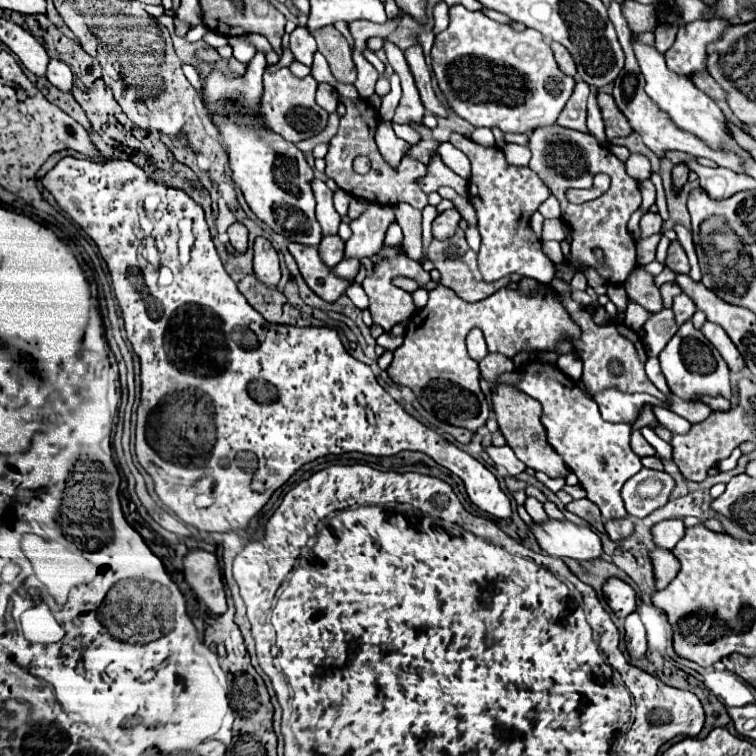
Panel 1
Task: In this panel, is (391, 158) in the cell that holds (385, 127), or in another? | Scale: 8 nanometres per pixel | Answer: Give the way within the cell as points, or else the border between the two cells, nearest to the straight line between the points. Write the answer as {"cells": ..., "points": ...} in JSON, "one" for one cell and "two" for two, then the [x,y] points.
{"cells":"one","points":[[389,143]]}

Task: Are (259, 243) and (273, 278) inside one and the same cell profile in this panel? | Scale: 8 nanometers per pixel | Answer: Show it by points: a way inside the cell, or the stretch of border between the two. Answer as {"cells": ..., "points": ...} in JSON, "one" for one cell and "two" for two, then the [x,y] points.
{"cells":"one","points":[[266,261]]}

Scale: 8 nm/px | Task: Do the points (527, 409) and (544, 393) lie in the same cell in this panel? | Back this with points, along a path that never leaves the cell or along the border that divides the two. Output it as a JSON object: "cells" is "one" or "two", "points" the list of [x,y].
{"cells":"two","points":[[514,388],[517,391],[523,392],[526,396],[531,396],[541,404],[541,421],[546,429],[548,444],[562,457],[564,464],[571,471]]}

